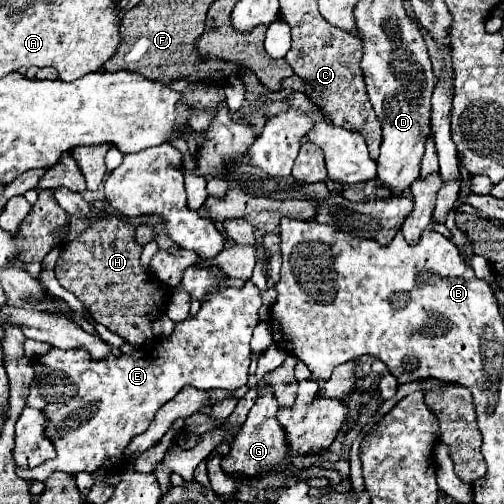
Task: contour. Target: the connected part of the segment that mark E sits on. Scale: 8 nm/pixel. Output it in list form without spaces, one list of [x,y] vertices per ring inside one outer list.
[[[247,280],[241,288],[229,288],[223,292],[213,292],[205,298],[205,304],[195,316],[189,316],[185,322],[177,324],[173,334],[167,340],[151,340],[135,350],[135,354],[114,356],[110,354],[103,360],[93,360],[87,350],[51,350],[45,356],[39,356],[35,364],[35,380],[27,398],[27,406],[41,410],[49,418],[45,430],[47,438],[57,450],[57,458],[45,462],[33,469],[16,468],[17,475],[27,482],[43,482],[53,470],[63,470],[69,474],[93,472],[101,466],[115,470],[121,462],[121,452],[131,442],[133,436],[147,430],[155,412],[169,402],[183,386],[191,384],[195,388],[225,388],[237,390],[247,384],[251,350],[249,340],[253,328],[259,324],[259,308],[263,306],[261,292]]]

